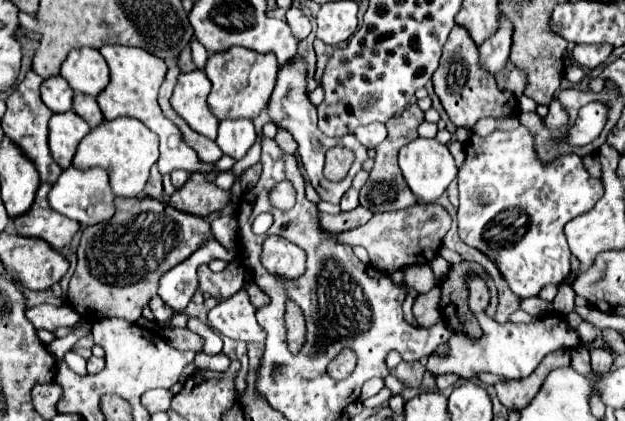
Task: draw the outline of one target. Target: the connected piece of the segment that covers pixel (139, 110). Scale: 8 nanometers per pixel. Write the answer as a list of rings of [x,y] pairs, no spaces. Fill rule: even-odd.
[[[103,46],[101,54],[105,56],[109,68],[111,68],[111,82],[97,96],[97,104],[103,112],[103,116],[107,120],[119,118],[119,116],[131,116],[131,118],[141,120],[149,130],[153,130],[159,136],[159,142],[161,142],[161,146],[159,146],[161,156],[157,160],[161,174],[169,174],[175,168],[183,168],[183,170],[189,170],[189,172],[211,170],[213,164],[199,162],[195,152],[181,140],[179,128],[163,116],[163,112],[157,104],[157,92],[159,92],[159,86],[163,84],[165,74],[167,74],[165,60],[151,56],[143,48],[131,48],[131,46]]]

